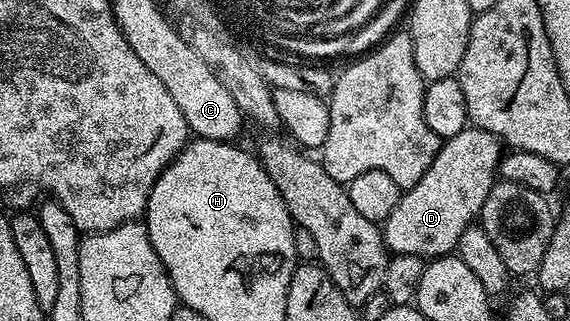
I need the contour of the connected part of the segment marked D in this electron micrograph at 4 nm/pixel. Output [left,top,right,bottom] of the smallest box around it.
[384,125,502,257]

